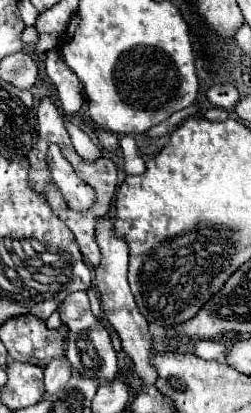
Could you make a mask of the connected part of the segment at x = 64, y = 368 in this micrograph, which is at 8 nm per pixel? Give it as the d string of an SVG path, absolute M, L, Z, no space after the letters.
M65 356L57 358L57 360L51 360L51 364L47 364L45 368L45 396L49 394L55 394L57 388L63 388L67 384L67 380L71 378L71 364Z

